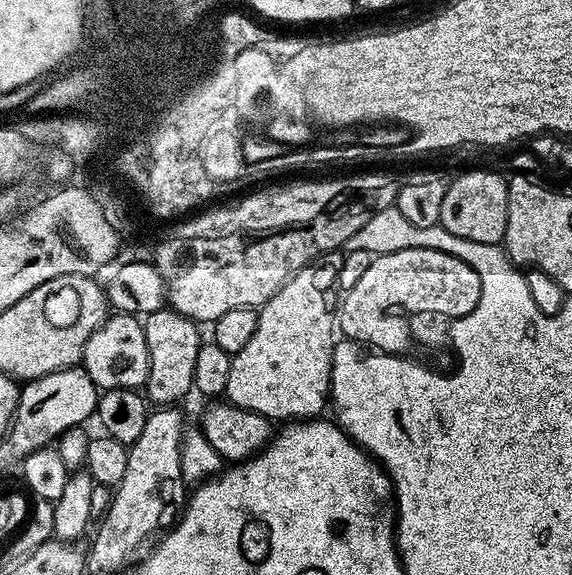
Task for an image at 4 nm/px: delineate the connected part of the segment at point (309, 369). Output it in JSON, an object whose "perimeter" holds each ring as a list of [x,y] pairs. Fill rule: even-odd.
{"perimeter":[[[332,254],[325,255],[323,258],[315,259],[311,264],[305,264],[303,268],[293,273],[280,289],[266,303],[258,308],[257,325],[254,332],[250,336],[250,340],[246,342],[246,346],[238,350],[231,357],[232,365],[230,366],[230,374],[226,379],[225,390],[223,395],[226,397],[227,403],[245,408],[251,412],[257,412],[273,422],[303,422],[309,418],[316,418],[321,415],[320,412],[330,400],[330,389],[332,386],[332,350],[334,347],[334,339],[332,340],[332,332],[334,336],[334,300],[332,304],[332,291],[336,288],[336,275],[340,272],[340,264],[335,260],[336,256]]]}

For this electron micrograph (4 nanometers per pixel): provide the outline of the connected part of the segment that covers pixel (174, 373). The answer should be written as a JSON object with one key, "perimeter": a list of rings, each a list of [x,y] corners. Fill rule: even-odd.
{"perimeter":[[[165,306],[143,317],[146,344],[149,346],[149,376],[143,391],[147,399],[156,406],[172,406],[189,391],[193,391],[195,382],[195,362],[198,359],[202,338],[201,325],[184,317],[180,312],[173,312]]]}

